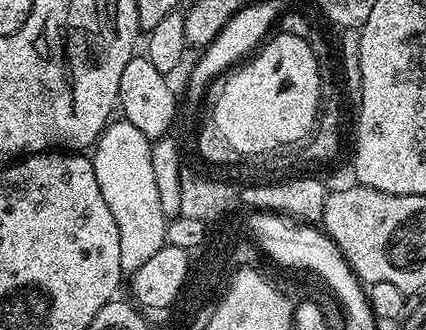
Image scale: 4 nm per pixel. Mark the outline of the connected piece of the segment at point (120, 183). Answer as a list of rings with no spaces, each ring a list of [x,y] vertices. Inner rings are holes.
[[[126,121],[108,122],[94,144],[91,164],[97,173],[97,185],[101,185],[101,197],[105,197],[105,205],[109,205],[109,213],[113,213],[113,221],[117,221],[117,233],[121,233],[121,269],[125,273],[133,273],[153,257],[167,243],[168,216],[161,209],[161,197],[156,192],[157,181],[153,181],[153,161],[151,160],[152,140],[137,129],[137,125]]]

